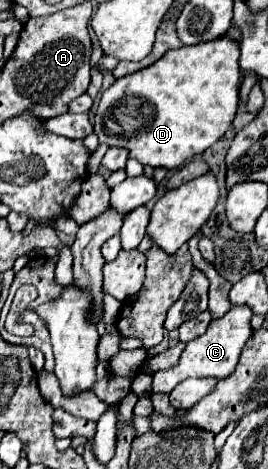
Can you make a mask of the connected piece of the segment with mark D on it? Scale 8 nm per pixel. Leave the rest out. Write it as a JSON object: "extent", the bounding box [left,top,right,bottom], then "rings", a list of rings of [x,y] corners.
{"extent":[94,35,241,169],"rings":[[[229,35],[217,37],[213,41],[179,47],[167,51],[151,67],[137,71],[129,77],[117,79],[101,97],[101,103],[95,113],[94,133],[100,143],[109,147],[121,145],[129,149],[129,157],[151,167],[177,169],[185,161],[201,155],[209,149],[225,131],[231,127],[237,107],[239,107],[239,85],[241,85],[241,67],[239,67],[239,41],[233,41]]]}

